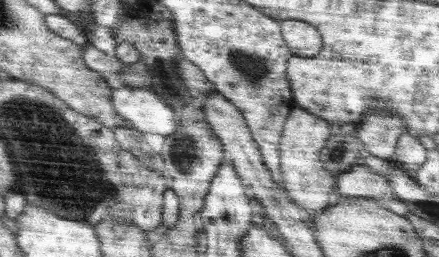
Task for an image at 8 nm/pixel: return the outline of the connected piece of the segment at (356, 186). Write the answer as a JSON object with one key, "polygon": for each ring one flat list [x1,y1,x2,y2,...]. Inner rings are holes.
{"polygon":[[354,165,337,177,334,193,331,195,332,204,340,199,371,198,402,216,409,213,405,202,397,199,393,184,366,165]]}

